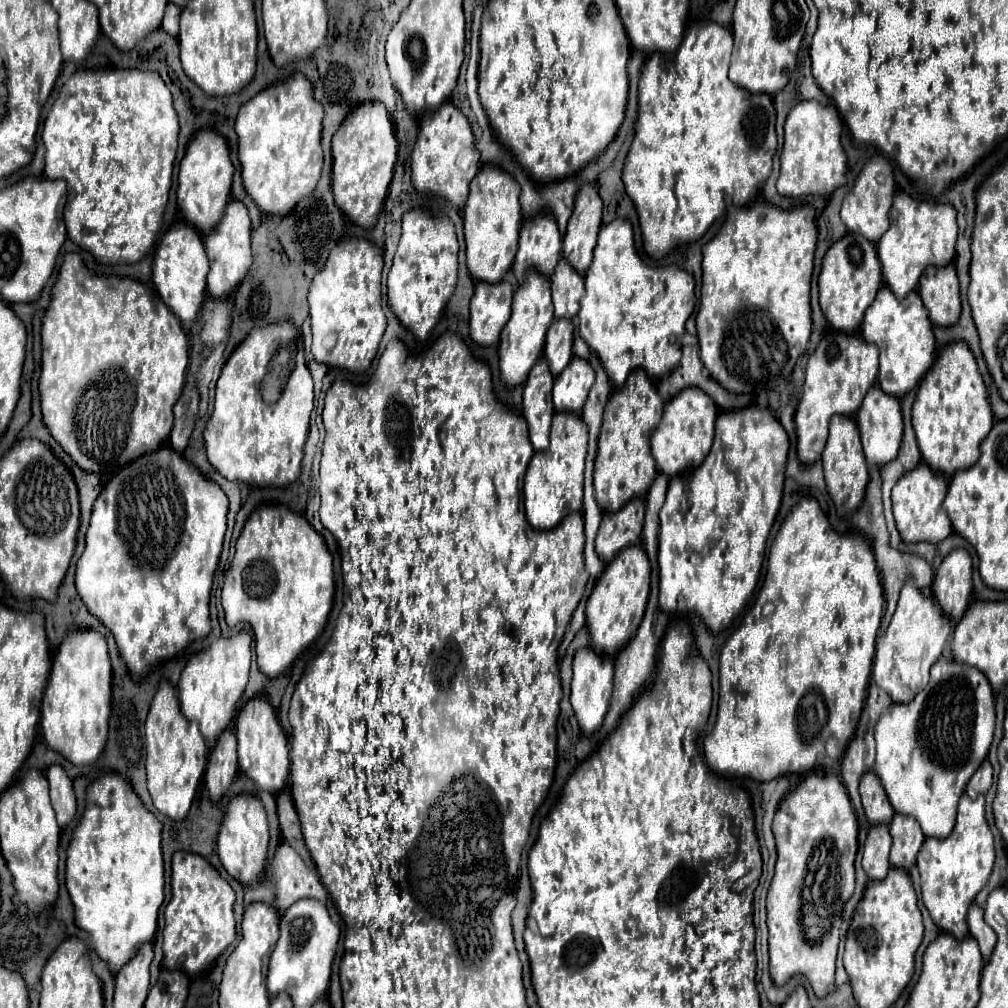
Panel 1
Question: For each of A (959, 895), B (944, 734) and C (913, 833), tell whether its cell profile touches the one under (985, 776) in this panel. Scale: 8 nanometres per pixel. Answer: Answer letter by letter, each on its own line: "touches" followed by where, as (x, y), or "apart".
A: touches (975, 797)
B: touches (972, 774)
C: apart

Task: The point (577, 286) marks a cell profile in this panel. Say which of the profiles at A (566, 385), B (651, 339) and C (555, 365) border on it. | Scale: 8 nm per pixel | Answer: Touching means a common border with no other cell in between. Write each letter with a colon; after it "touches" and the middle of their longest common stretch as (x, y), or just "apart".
A: apart
B: touches (582, 297)
C: touches (564, 317)

